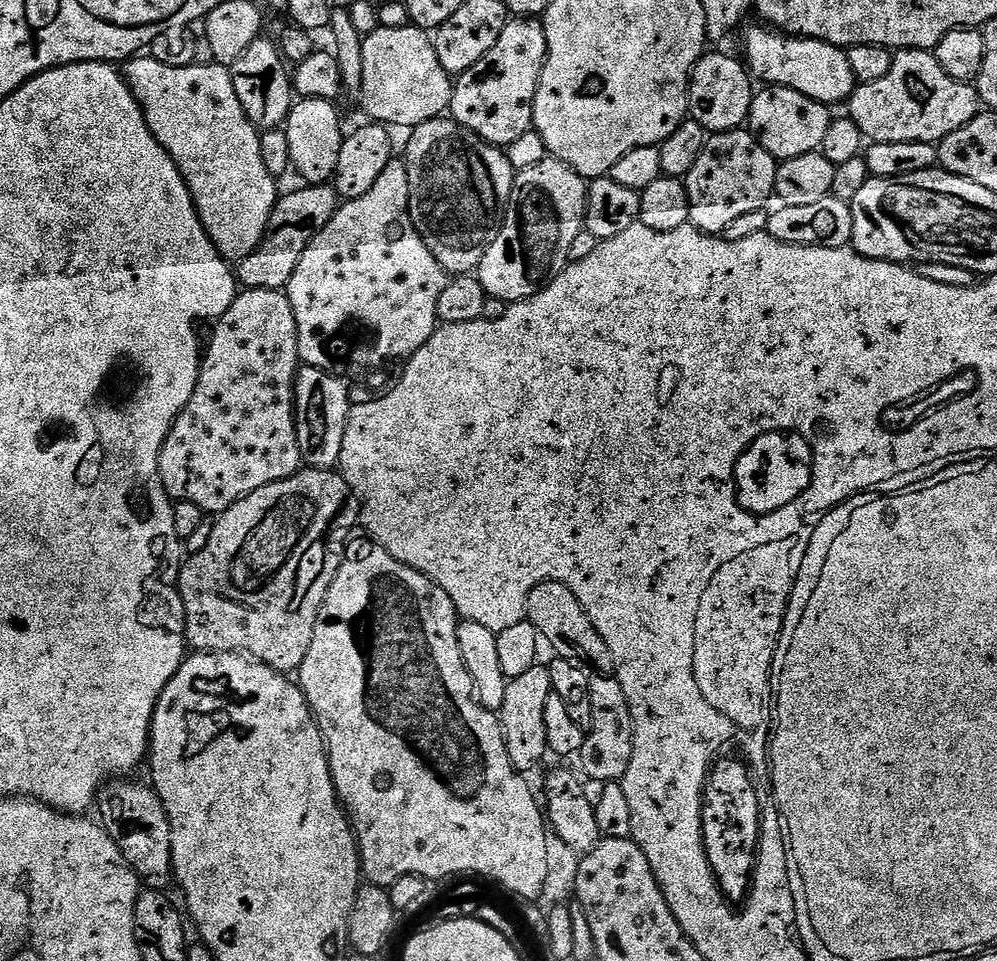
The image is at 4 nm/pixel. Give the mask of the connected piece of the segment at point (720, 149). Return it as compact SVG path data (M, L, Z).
M738 127L732 132L714 132L704 143L698 162L683 181L688 192L688 219L691 227L709 234L723 234L730 222L758 210L773 199L778 161L756 140L751 131Z

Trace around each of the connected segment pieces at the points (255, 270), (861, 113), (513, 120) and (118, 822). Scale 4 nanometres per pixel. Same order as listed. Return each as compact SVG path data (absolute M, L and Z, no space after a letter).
M327 183L303 187L285 196L283 193L277 199L276 209L270 214L262 242L246 259L239 261L238 280L245 289L287 289L294 270L298 270L298 262L302 262L302 254L306 254L306 246L310 246L312 239L328 225L336 212L338 197L335 187Z
M902 48L893 55L890 74L885 74L874 82L860 84L846 102L847 115L856 123L865 141L873 144L882 142L926 142L936 144L946 134L969 124L981 111L979 92L971 83L950 78L931 51L922 48Z
M536 18L509 19L502 38L470 70L455 77L452 89L451 119L478 134L488 144L506 146L533 131L532 103L540 85L548 43L543 23Z
M117 778L110 780L100 787L100 792L96 796L95 807L100 808L99 819L102 821L109 834L114 838L118 850L122 854L136 875L148 886L164 886L167 880L173 879L172 874L172 843L170 842L170 818L166 814L166 806L160 801L160 795L155 788L147 783L139 784L136 778Z

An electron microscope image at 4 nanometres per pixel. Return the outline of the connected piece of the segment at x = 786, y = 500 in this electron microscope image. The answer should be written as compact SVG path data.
M767 432L766 435L758 437L738 458L736 463L736 502L747 512L755 516L765 516L771 512L782 510L782 506L790 506L794 498L804 494L812 481L812 461L814 459L814 448L809 437L799 432Z

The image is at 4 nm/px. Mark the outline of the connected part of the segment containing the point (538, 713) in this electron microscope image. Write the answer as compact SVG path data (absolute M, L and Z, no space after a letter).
M536 663L526 674L518 674L518 678L509 680L506 690L506 702L502 702L499 710L500 726L504 730L506 754L510 754L510 762L521 774L539 762L543 756L549 755L548 739L546 738L546 698L552 696L552 683L547 667Z

